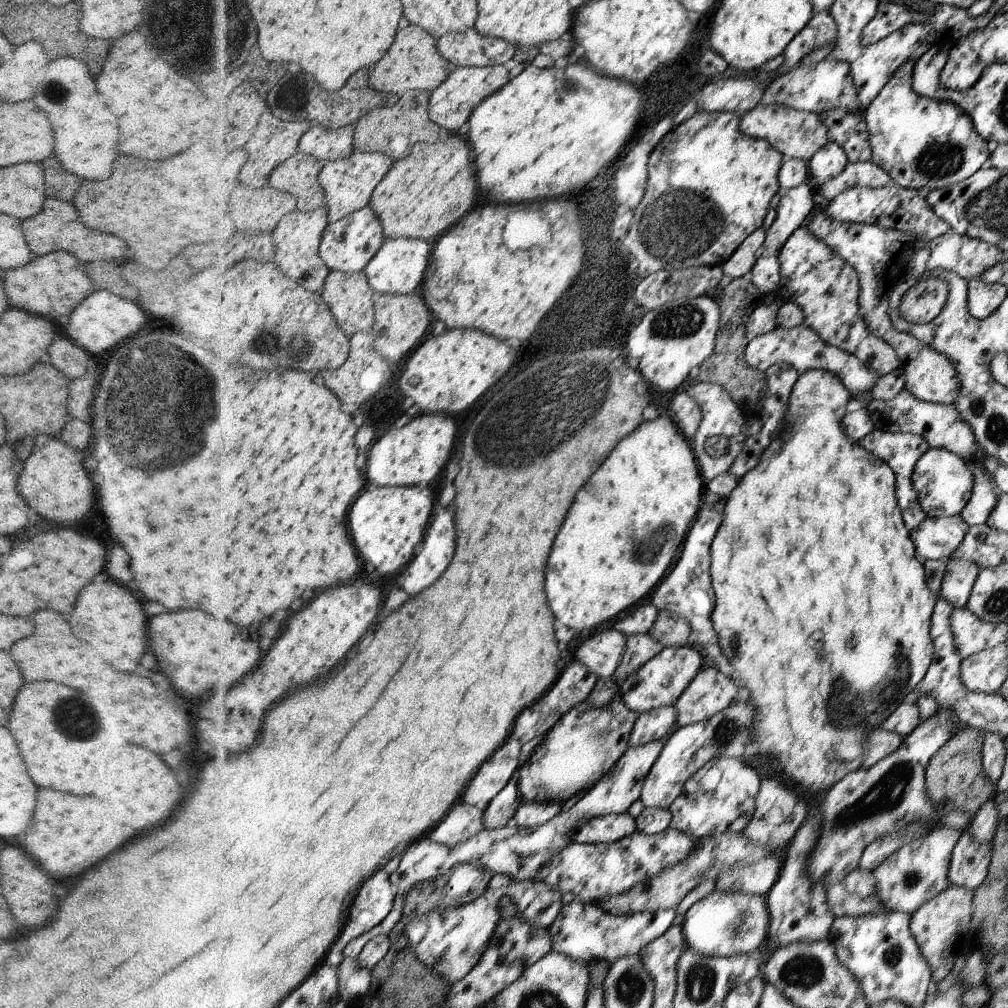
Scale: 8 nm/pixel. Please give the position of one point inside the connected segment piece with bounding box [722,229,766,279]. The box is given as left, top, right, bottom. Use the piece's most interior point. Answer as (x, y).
(743, 260)

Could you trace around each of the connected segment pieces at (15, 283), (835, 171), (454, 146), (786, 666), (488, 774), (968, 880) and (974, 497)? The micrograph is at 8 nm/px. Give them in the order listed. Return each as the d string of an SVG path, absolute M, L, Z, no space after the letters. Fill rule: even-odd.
M59 250L35 256L20 268L8 269L3 289L10 307L57 322L60 316L68 316L96 287L85 273L84 265L72 253Z
M830 140L809 161L810 174L816 185L838 176L849 162L844 149Z
M443 135L436 143L418 143L409 157L395 161L387 178L376 188L370 206L383 220L388 239L408 237L436 242L472 208L476 186L466 139L460 135Z
M812 369L799 375L789 398L789 407L784 417L786 428L782 438L768 445L768 450L766 454L763 453L760 464L740 480L740 484L736 486L736 494L734 492L730 494L728 504L725 504L724 522L711 544L712 566L709 571L715 594L711 621L717 634L719 649L717 652L724 654L730 666L733 666L731 678L737 684L739 681L745 682L745 687L750 690L750 697L746 702L754 705L756 709L760 708L758 712L760 718L756 716L755 720L755 728L758 730L756 730L754 746L760 753L770 753L772 757L778 756L780 764L784 766L782 772L786 772L790 780L794 780L795 784L801 786L802 794L806 792L808 796L830 792L831 788L845 777L844 774L860 769L867 771L904 744L904 736L896 731L885 729L883 722L905 702L904 698L910 692L910 688L922 682L935 659L935 638L931 636L931 618L935 612L937 594L927 583L926 565L918 556L918 549L915 547L911 533L908 534L909 530L906 530L907 525L903 520L898 494L896 494L897 476L894 470L880 457L860 448L860 444L850 442L840 426L840 422L843 422L847 414L846 404L851 398L851 391L833 372ZM902 656L908 658L910 678L890 680L888 674L898 662L898 658Z
M514 738L500 746L470 780L470 784L464 789L462 802L479 807L487 805L508 784L519 768L520 748L522 745Z
M964 830L951 854L948 871L949 882L972 891L984 882L993 853L992 843L978 842Z
M980 460L968 462L975 473L975 486L971 494L971 500L964 507L961 516L967 523L973 526L980 526L987 522L990 513L995 509L997 498L992 493L990 474L984 468Z

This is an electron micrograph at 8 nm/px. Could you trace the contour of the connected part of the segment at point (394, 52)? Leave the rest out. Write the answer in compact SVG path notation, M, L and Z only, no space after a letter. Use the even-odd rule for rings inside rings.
M411 23L399 32L391 51L372 68L371 85L376 90L398 93L402 97L416 89L433 92L448 80L454 70L453 62L440 52L438 39L423 26Z

